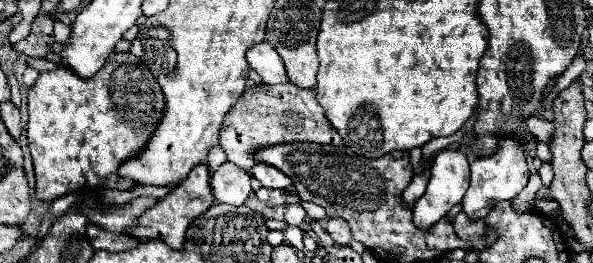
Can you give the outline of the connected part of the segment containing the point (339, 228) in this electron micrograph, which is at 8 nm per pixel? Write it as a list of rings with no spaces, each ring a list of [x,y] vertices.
[[[331,218],[325,226],[325,230],[331,234],[331,238],[335,240],[335,244],[341,244],[341,246],[347,246],[351,242],[351,228],[347,224],[347,220],[343,218]]]

